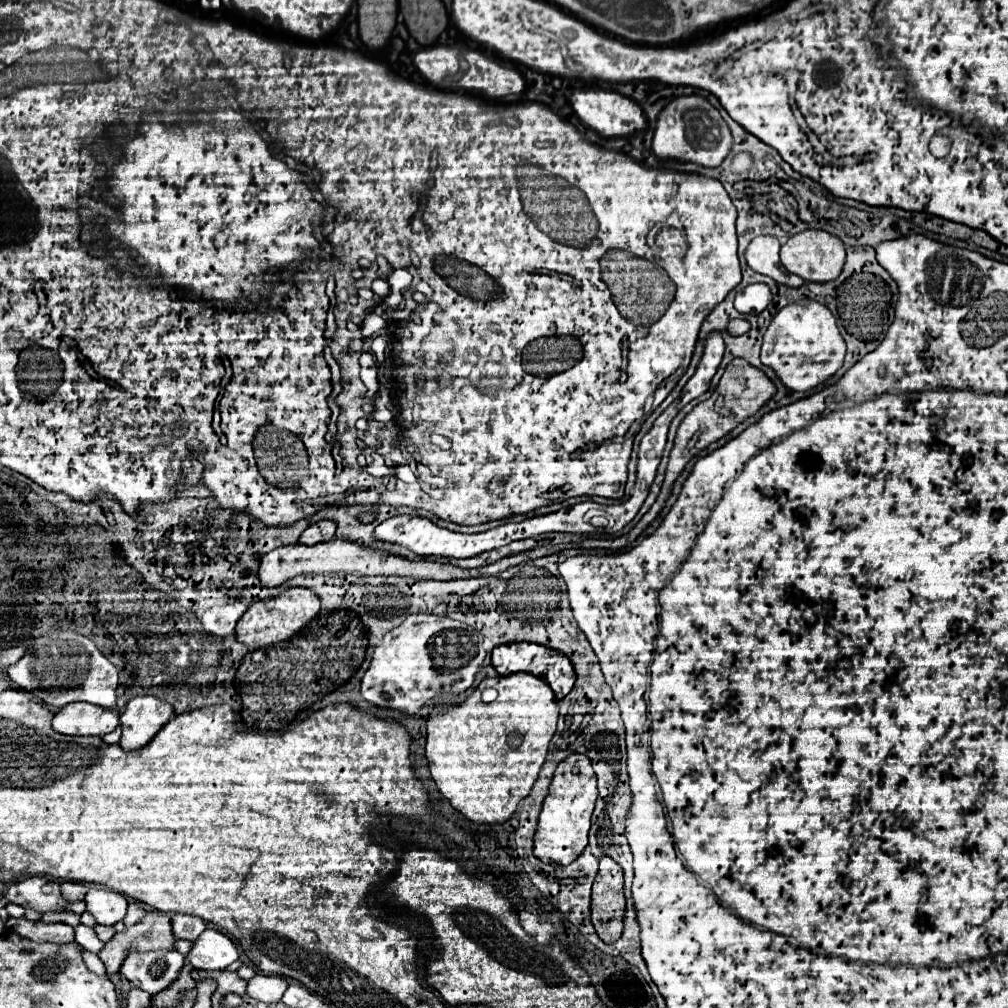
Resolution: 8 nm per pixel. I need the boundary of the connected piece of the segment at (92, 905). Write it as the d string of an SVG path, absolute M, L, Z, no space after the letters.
M91 888L85 896L85 902L87 902L87 910L95 916L95 920L107 926L123 920L129 904L119 892L99 890L99 888Z

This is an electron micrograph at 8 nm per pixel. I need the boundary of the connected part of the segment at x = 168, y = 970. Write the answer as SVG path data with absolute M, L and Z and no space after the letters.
M137 952L125 958L121 966L121 974L135 986L149 994L157 994L165 990L183 968L185 958L177 952Z

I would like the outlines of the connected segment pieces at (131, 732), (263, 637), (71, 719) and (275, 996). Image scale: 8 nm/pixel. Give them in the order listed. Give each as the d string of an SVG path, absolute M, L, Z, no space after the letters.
M137 696L133 698L125 712L121 714L121 748L123 750L137 750L145 746L163 724L173 718L173 706L165 700L153 696Z
M289 588L287 592L283 592L271 600L251 604L247 608L247 612L239 618L235 636L241 644L245 644L253 650L265 648L265 646L275 646L279 642L289 640L297 632L301 632L301 628L305 628L317 614L319 614L319 600L317 600L317 596L313 596L313 592L309 592L305 588Z
M71 702L53 716L53 730L69 736L105 736L119 726L119 712L89 702Z
M255 974L249 980L247 996L257 998L261 1002L279 1002L281 996L287 990L287 980L281 976L267 976L267 974Z

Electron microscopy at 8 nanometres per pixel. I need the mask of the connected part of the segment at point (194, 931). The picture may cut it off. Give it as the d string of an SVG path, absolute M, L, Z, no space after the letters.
M173 916L171 918L171 924L173 924L173 934L177 938L185 938L185 940L197 940L201 936L201 932L207 928L207 922L197 918L197 916Z

